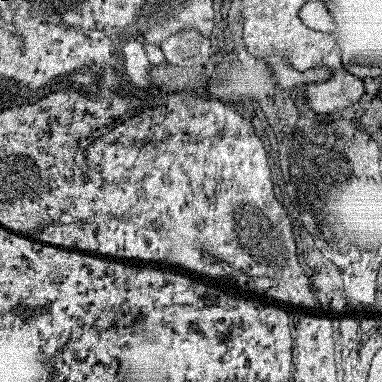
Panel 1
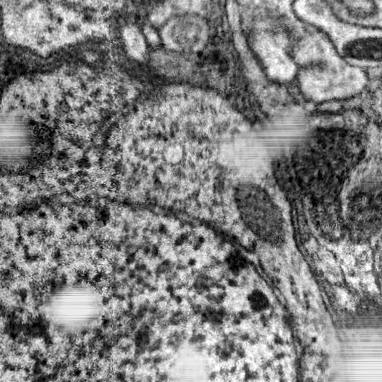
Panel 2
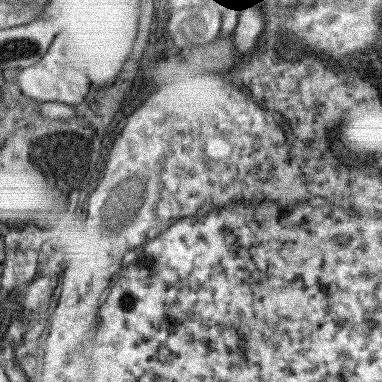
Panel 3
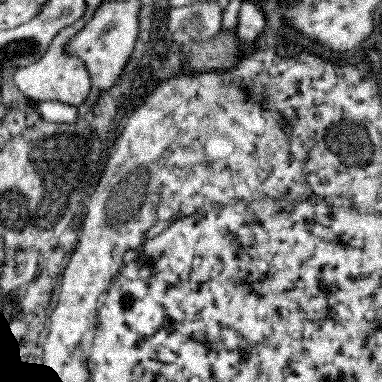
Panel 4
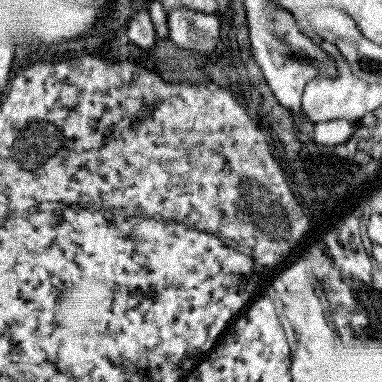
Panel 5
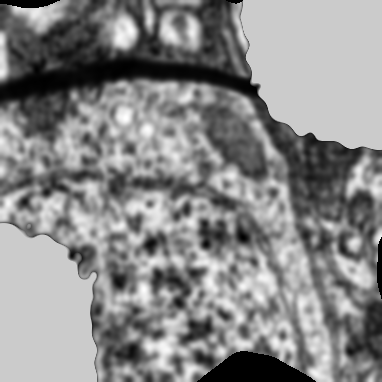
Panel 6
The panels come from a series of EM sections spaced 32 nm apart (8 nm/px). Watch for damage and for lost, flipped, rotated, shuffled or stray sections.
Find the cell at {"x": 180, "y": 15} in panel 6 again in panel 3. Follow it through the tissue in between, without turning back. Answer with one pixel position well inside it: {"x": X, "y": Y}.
{"x": 198, "y": 26}

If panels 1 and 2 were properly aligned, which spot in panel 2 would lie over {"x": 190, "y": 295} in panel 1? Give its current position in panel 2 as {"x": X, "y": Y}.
{"x": 194, "y": 310}

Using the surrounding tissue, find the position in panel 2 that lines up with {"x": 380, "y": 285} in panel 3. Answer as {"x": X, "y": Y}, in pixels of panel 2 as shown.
{"x": 0, "y": 283}

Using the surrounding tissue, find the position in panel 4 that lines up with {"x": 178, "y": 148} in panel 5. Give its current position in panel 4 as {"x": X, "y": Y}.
{"x": 220, "y": 128}

